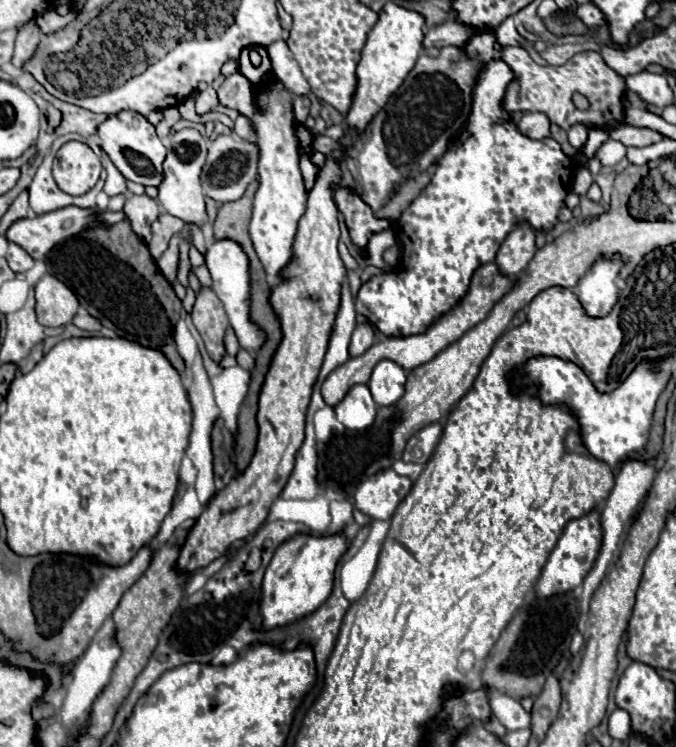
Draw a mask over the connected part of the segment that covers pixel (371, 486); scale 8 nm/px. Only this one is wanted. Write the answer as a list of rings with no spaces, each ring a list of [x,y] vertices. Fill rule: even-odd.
[[[394,469],[378,471],[362,481],[354,493],[354,507],[370,519],[386,521],[394,515],[400,501],[410,493],[412,481]]]

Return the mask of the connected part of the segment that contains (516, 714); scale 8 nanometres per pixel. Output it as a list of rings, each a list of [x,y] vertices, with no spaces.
[[[492,693],[488,699],[488,705],[492,709],[492,715],[508,729],[508,731],[518,731],[518,729],[526,729],[530,727],[530,713],[524,711],[524,707],[520,705],[520,701],[508,697],[508,695],[500,695],[500,693]]]

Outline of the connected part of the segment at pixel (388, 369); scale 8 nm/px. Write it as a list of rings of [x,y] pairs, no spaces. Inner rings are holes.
[[[380,361],[372,377],[368,381],[368,389],[378,405],[392,405],[400,395],[404,395],[404,383],[406,383],[406,373],[402,367],[398,367],[394,361]]]

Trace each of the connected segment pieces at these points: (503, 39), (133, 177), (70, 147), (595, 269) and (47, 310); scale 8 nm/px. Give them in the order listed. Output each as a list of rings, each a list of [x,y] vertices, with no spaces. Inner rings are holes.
[[[504,19],[504,23],[500,23],[496,27],[496,41],[502,45],[502,47],[508,47],[508,45],[520,45],[522,37],[518,35],[512,19]]]
[[[122,111],[118,115],[108,117],[100,127],[98,127],[98,137],[102,139],[102,149],[108,153],[116,169],[130,181],[140,183],[144,187],[158,187],[164,179],[162,173],[162,163],[166,159],[166,147],[158,139],[154,127],[148,123],[146,117],[132,113],[132,111]]]
[[[78,141],[60,147],[52,169],[58,187],[68,195],[88,193],[96,185],[100,171],[100,157],[88,145]]]
[[[616,253],[610,257],[600,257],[594,265],[578,279],[576,297],[584,307],[588,317],[604,317],[616,305],[620,289],[616,287],[616,277],[626,259]]]
[[[44,275],[36,287],[36,317],[46,327],[68,325],[78,311],[76,295],[56,277]]]

